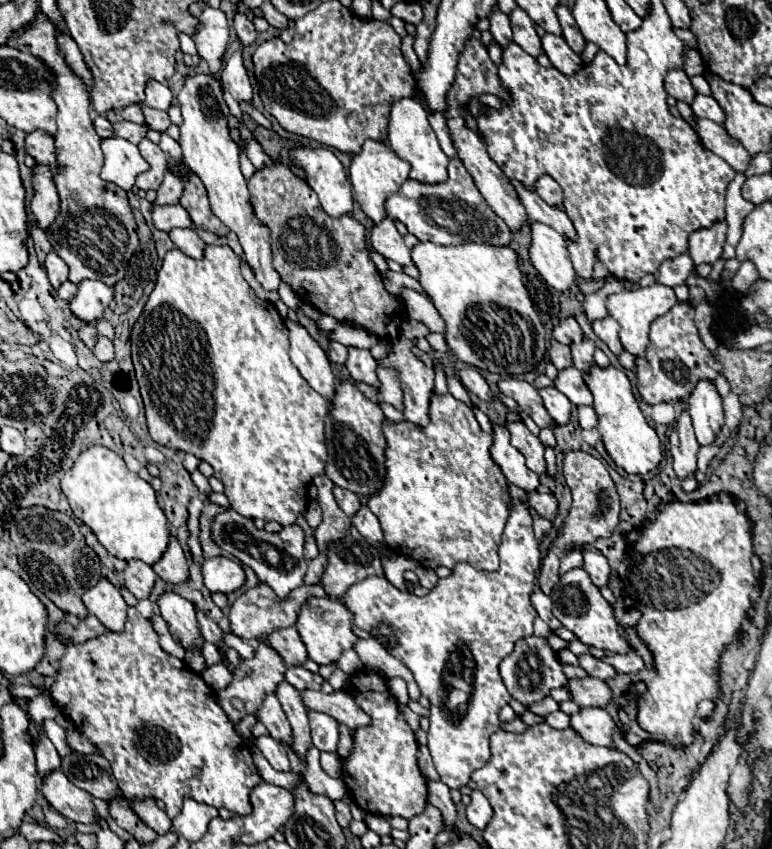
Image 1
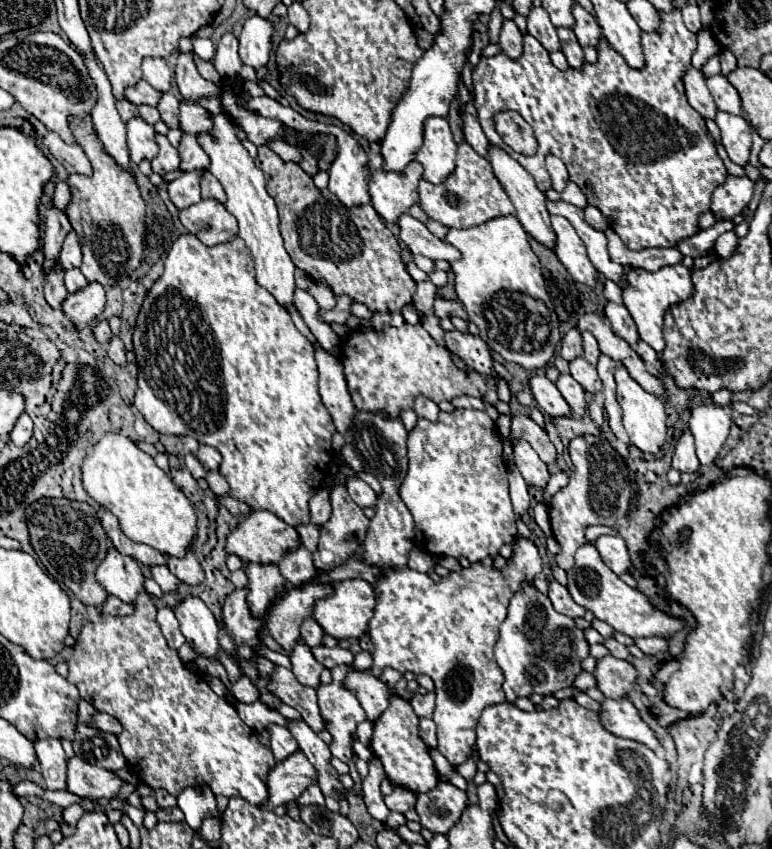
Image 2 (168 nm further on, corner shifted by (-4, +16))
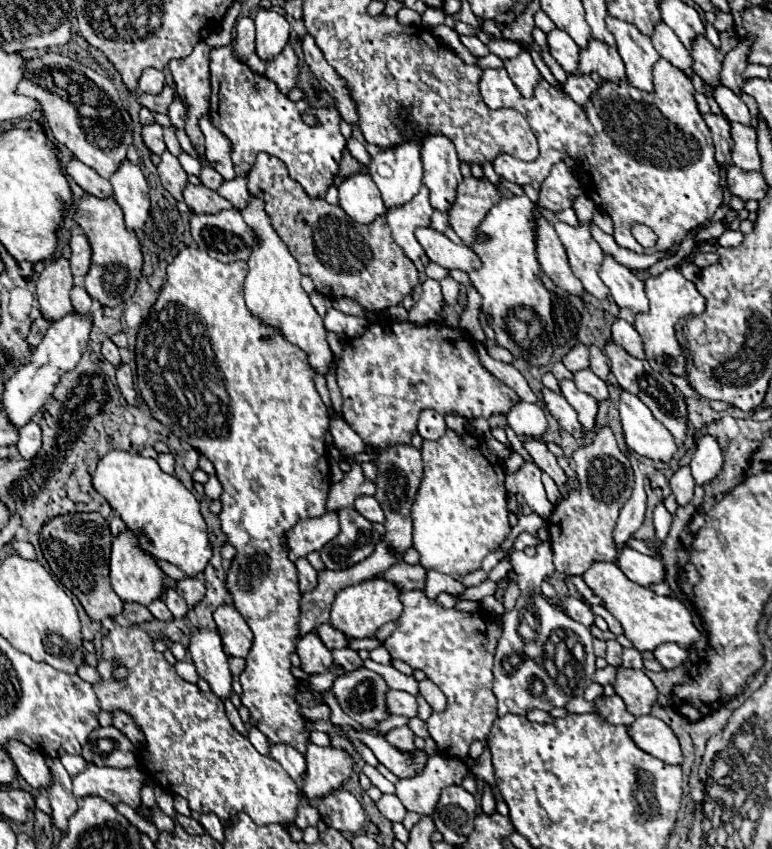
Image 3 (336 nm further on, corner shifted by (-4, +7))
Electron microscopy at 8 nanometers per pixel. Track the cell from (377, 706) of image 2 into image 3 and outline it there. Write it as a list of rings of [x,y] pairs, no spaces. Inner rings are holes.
[[[388,691],[386,703],[388,703],[388,711],[392,715],[416,717],[416,711],[418,711],[416,697],[410,695],[410,693],[406,693],[406,691]]]

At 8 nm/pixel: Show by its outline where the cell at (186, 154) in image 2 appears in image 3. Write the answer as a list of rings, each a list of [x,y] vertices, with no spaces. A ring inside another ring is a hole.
[[[200,41],[188,57],[170,61],[170,71],[176,83],[176,95],[186,105],[184,131],[200,153],[204,153],[204,135],[198,127],[198,119],[208,113],[208,101],[210,101],[208,63],[210,63],[210,47],[204,41]]]

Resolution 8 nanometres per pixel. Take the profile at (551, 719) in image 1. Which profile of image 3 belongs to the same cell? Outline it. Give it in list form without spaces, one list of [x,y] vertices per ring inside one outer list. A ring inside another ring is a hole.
[[[612,695],[606,701],[596,699],[596,713],[600,713],[606,721],[610,721],[614,725],[618,725],[618,723],[632,725],[632,721],[636,721],[636,717],[632,713],[628,713],[624,701],[618,695]]]

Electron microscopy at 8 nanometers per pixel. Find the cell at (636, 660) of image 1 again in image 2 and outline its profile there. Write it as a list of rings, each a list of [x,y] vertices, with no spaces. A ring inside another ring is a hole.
[[[652,636],[652,638],[636,638],[634,642],[644,654],[660,654],[660,652],[664,652],[668,648],[666,640],[664,638],[656,638],[656,636]]]

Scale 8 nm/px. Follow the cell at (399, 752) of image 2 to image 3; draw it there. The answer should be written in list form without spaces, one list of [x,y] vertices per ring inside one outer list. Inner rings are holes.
[[[396,727],[386,735],[386,739],[400,749],[406,749],[406,751],[414,749],[414,733],[410,731],[410,727]]]

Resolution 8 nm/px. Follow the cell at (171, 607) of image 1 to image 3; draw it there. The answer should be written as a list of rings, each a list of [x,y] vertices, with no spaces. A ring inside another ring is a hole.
[[[196,631],[190,639],[188,653],[198,669],[198,675],[210,685],[212,693],[218,699],[228,699],[232,693],[232,673],[220,635],[216,631]]]

